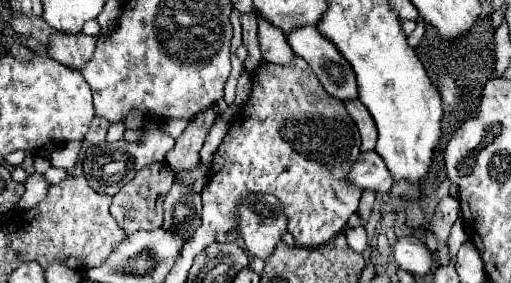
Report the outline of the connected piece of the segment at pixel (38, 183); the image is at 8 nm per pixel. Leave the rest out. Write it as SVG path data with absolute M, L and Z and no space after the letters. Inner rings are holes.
M31 174L31 176L27 176L27 180L25 180L25 194L23 194L21 200L17 202L17 208L19 208L19 210L29 210L29 208L33 208L35 204L39 204L39 202L45 198L47 188L49 188L49 184L45 182L45 178L43 178L41 174Z

